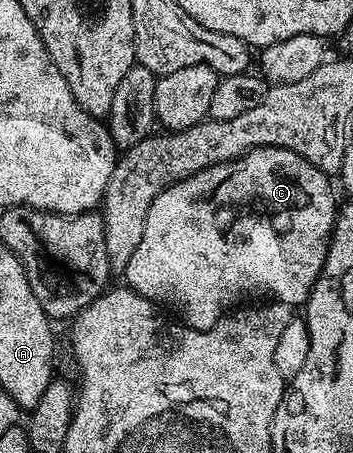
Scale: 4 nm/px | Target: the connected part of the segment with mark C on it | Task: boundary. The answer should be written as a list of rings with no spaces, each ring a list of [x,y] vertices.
[[[254,148],[243,156],[238,156],[236,160],[230,160],[224,164],[210,164],[208,168],[193,174],[188,180],[177,181],[161,194],[157,194],[157,198],[153,198],[153,202],[149,206],[145,218],[145,234],[141,234],[141,242],[137,245],[137,250],[133,250],[133,258],[129,258],[125,269],[126,287],[141,294],[156,306],[162,306],[164,309],[172,308],[176,312],[174,315],[182,323],[186,324],[188,328],[196,328],[199,332],[213,327],[228,310],[250,301],[247,300],[250,296],[270,298],[272,301],[292,306],[302,305],[310,296],[312,286],[319,280],[331,242],[331,233],[335,230],[337,204],[335,208],[335,196],[331,193],[331,184],[327,180],[330,180],[328,173],[313,166],[306,156],[297,154],[293,150]]]

